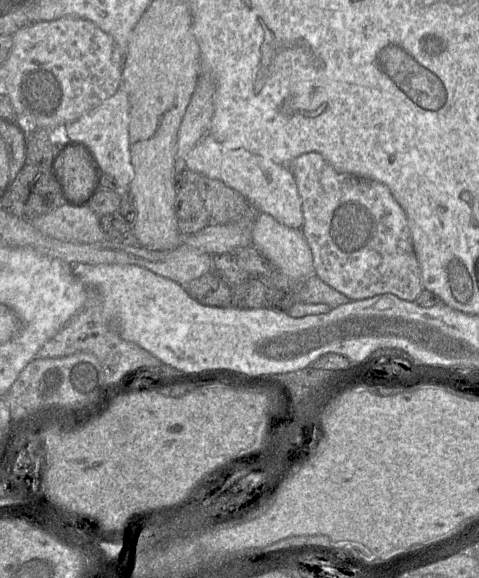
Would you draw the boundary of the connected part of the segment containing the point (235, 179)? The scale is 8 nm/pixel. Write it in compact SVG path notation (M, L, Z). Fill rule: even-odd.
M207 133L187 155L185 168L195 174L222 181L239 192L257 213L269 214L281 224L293 229L301 229L304 224L297 184L287 166L235 147L231 142L219 142Z

